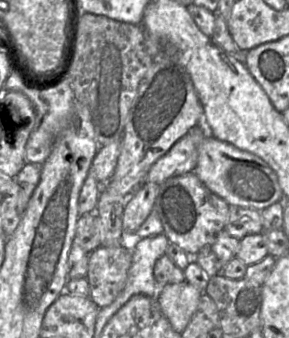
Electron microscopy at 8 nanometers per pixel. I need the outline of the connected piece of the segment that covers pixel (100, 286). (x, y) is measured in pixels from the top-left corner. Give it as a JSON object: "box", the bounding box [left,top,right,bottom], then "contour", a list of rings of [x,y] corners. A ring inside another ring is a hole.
{"box":[86,246,132,309],"contour":[[[100,246],[89,254],[86,279],[89,297],[99,309],[109,306],[126,285],[132,249]]]}

